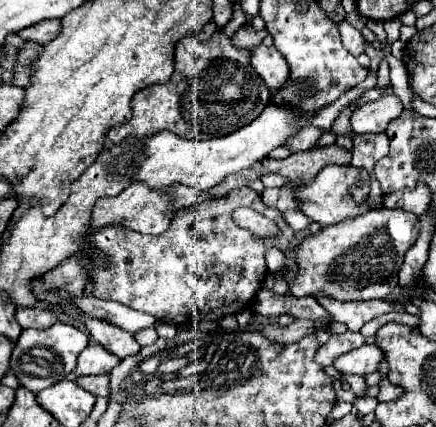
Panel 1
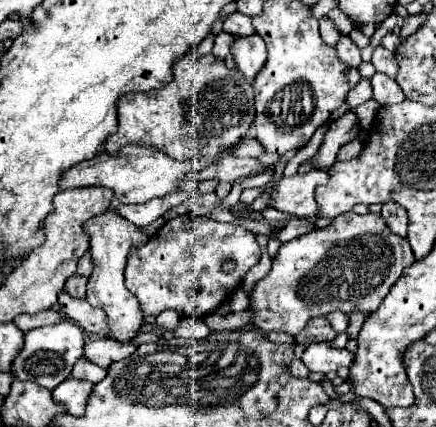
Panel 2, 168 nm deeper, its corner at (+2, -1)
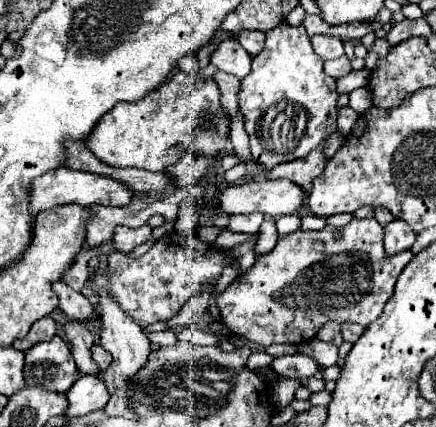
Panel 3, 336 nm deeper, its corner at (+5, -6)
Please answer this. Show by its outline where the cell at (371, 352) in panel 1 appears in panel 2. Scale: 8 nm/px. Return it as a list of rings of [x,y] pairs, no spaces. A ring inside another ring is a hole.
[[[323,343],[323,345],[309,345],[301,361],[309,367],[309,371],[327,375],[329,371],[337,371],[339,367],[349,367],[353,359],[355,359],[353,351],[337,349],[331,347],[331,343]]]

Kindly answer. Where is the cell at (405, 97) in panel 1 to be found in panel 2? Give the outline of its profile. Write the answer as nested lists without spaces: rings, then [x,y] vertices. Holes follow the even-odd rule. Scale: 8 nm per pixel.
[[[381,45],[375,49],[371,63],[375,65],[377,71],[381,71],[381,73],[385,73],[385,75],[391,75],[391,77],[397,77],[397,71],[399,71],[397,59],[395,59],[395,55],[393,55],[391,51],[383,49]]]

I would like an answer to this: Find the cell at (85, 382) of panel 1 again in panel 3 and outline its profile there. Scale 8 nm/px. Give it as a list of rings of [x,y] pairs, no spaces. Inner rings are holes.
[[[68,322],[64,330],[66,330],[66,336],[70,340],[70,350],[72,350],[72,356],[76,360],[78,370],[82,374],[98,374],[100,368],[94,364],[92,354],[90,354],[94,338],[92,338],[92,332],[88,330],[88,326],[80,324],[80,322]]]

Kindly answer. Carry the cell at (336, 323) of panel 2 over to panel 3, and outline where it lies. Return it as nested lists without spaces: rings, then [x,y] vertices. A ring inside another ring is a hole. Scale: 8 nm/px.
[[[342,324],[342,336],[346,342],[356,342],[360,338],[360,334],[364,334],[364,326],[356,326],[356,324]]]

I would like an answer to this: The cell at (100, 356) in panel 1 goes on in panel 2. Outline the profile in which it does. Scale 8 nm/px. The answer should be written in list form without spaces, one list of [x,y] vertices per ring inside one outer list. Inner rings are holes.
[[[140,332],[132,343],[119,343],[115,339],[95,339],[89,341],[85,345],[85,355],[91,363],[99,365],[99,367],[109,367],[115,361],[121,361],[125,357],[129,357],[131,353],[135,353],[135,349],[143,343],[157,342],[160,339],[159,335],[147,332]]]

